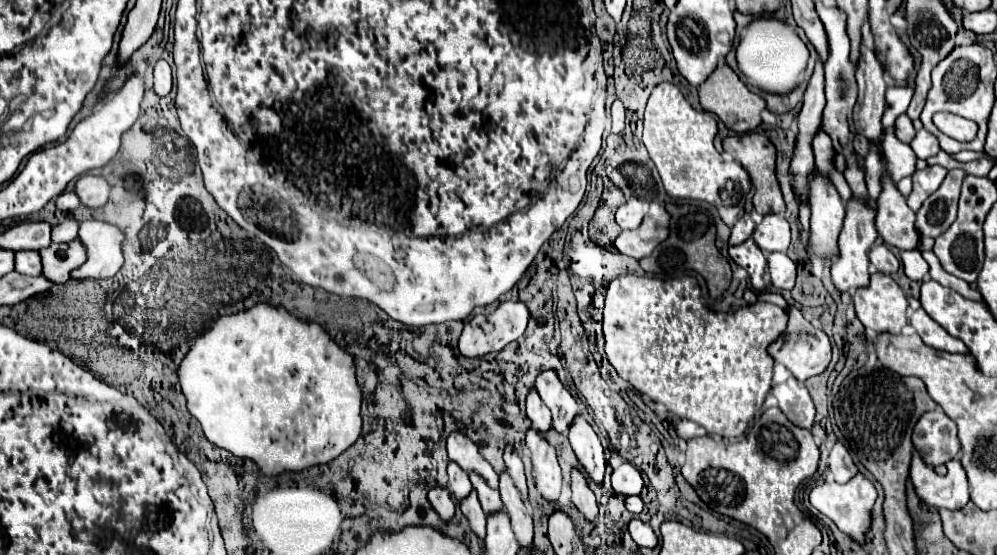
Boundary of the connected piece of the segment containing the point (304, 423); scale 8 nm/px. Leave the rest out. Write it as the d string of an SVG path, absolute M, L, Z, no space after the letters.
M256 305L248 311L216 319L216 323L200 339L196 339L196 343L190 347L188 355L184 357L184 361L178 369L178 377L180 377L182 393L188 399L188 411L202 425L202 431L208 437L208 441L218 445L218 447L224 447L226 451L234 453L236 457L248 457L248 459L256 461L264 475L278 475L282 471L302 471L302 469L308 469L312 465L330 463L342 451L346 451L360 437L360 431L362 431L362 419L360 419L362 395L360 395L360 387L356 383L354 359L348 353L344 353L342 349L338 349L338 345L330 339L330 335L320 325L304 323L304 321L296 319L294 315L290 315L282 307Z

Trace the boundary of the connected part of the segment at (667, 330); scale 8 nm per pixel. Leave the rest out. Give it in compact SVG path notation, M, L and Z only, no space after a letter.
M624 275L608 283L602 327L610 365L640 395L648 395L674 415L702 425L710 435L734 439L744 435L748 421L772 389L774 359L768 353L768 345L786 331L786 321L788 315L784 309L764 301L746 305L734 313L712 311L700 303L700 287L688 275L678 279Z

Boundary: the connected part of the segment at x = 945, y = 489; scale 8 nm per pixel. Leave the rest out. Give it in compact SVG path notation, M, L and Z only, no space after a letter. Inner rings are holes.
M960 461L946 463L948 473L934 481L934 473L918 481L918 499L932 509L962 509L968 503L968 481Z

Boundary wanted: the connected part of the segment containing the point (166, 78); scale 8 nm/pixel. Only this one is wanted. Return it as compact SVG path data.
M158 59L154 65L154 91L158 95L168 95L170 89L172 89L170 65L164 59Z

